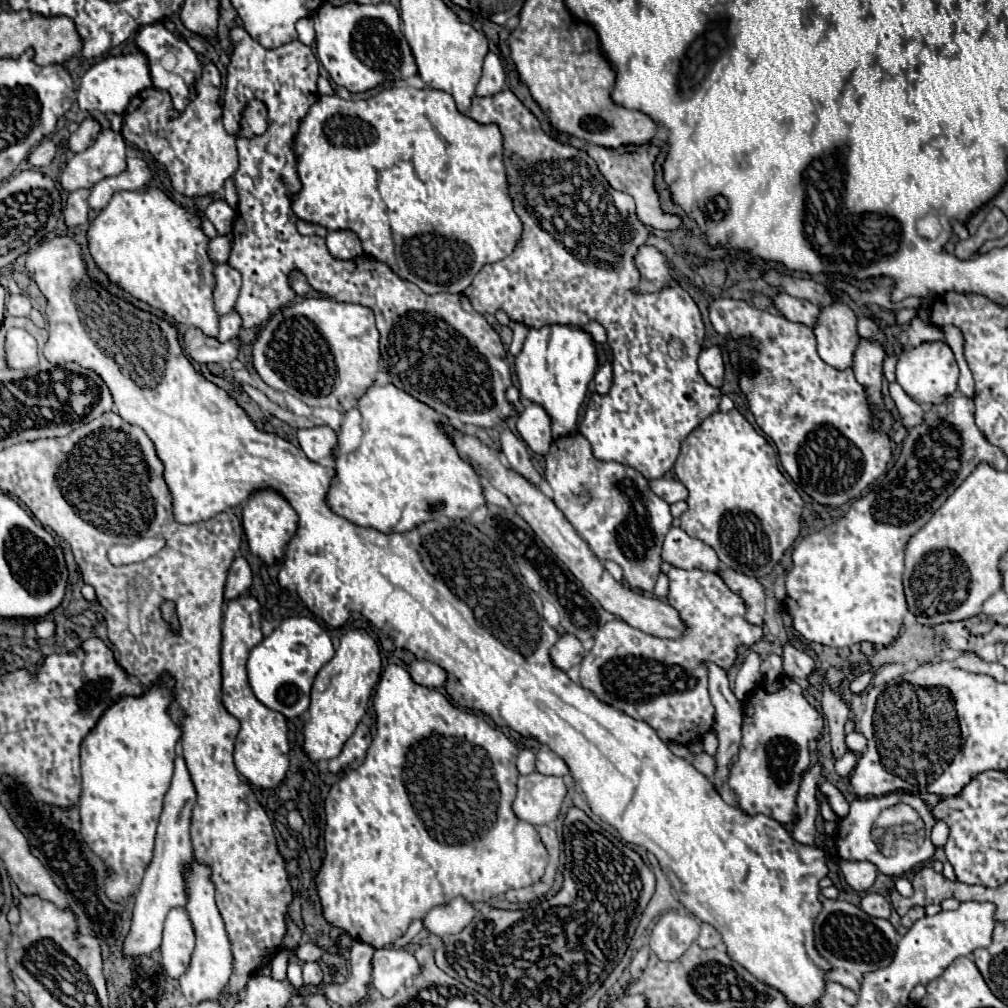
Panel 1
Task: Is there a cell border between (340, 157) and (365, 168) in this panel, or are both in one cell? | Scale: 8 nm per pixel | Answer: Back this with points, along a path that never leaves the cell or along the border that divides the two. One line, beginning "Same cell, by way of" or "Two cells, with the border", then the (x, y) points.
Same cell, by way of (339, 156)

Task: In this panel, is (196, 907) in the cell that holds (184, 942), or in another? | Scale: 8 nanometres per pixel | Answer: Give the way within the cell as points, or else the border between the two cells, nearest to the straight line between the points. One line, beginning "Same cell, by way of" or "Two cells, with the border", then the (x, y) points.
Two cells, with the border (176, 982), (186, 972), (187, 966), (190, 964), (191, 954), (193, 953), (195, 947), (195, 933), (185, 908)

